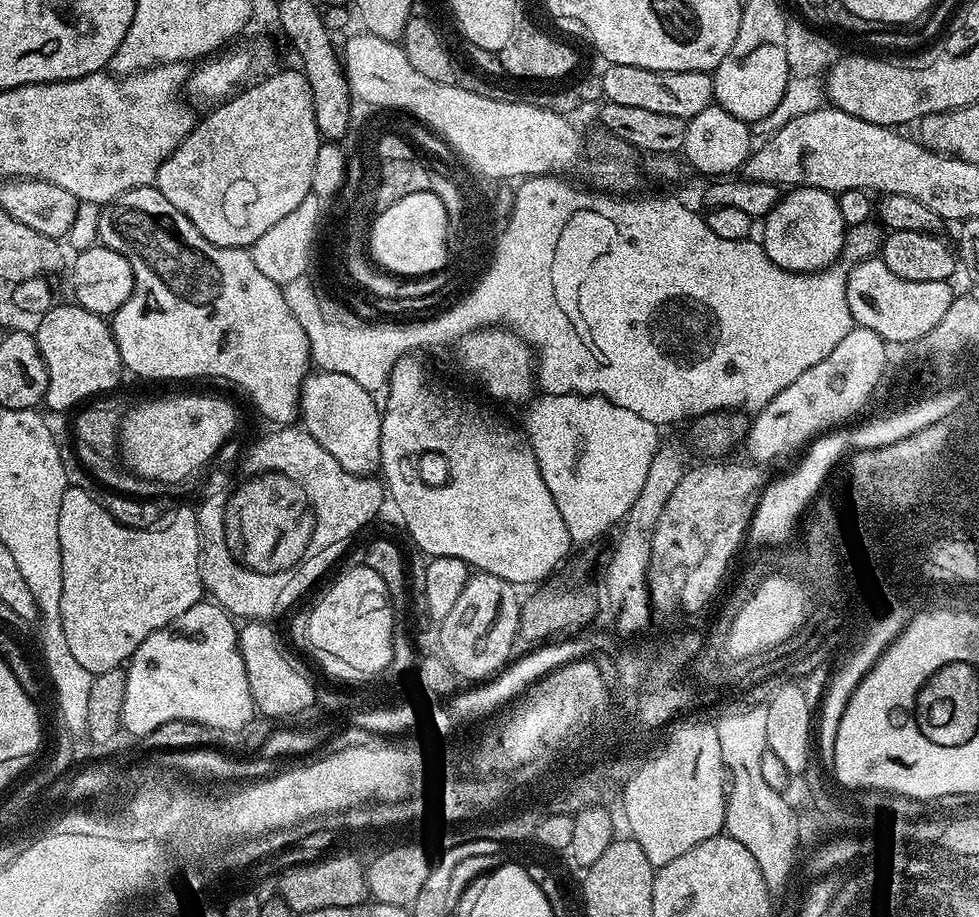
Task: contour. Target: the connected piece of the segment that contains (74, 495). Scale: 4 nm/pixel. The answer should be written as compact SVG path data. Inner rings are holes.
M70 486L62 494L62 506L58 506L58 546L62 554L60 617L66 646L93 677L127 665L150 634L186 614L190 606L201 603L206 592L200 573L200 521L193 509L178 509L176 521L165 528L131 528L119 524L86 489Z

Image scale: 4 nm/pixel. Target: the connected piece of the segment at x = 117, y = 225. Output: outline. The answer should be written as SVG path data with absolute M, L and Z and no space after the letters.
M154 186L146 188L135 188L126 194L122 194L115 202L105 204L99 209L98 230L96 235L99 243L110 250L118 250L130 262L130 270L134 274L134 290L122 307L110 318L112 333L116 339L116 345L120 351L120 360L124 363L125 369L136 376L141 376L144 380L196 380L199 376L217 376L220 380L229 380L232 384L237 384L250 399L256 403L256 408L268 420L273 420L276 426L292 426L297 423L300 414L300 385L310 375L313 367L312 351L310 342L306 338L306 330L302 330L302 322L294 318L290 306L284 297L284 289L276 284L258 266L254 266L254 258L251 251L243 248L223 248L214 246L182 214L182 210L176 209L171 202L166 202L166 198Z

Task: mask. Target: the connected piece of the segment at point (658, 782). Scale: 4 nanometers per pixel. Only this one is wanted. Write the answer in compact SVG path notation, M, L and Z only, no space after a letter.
M681 719L668 741L635 769L622 793L631 839L642 846L653 869L674 862L686 850L694 850L698 842L724 832L726 769L716 726L712 722L688 719Z

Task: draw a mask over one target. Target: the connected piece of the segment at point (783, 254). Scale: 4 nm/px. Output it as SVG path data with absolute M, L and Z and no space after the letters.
M793 187L781 195L779 202L773 206L767 216L763 217L764 237L762 243L764 252L782 270L787 272L821 272L823 268L831 268L841 259L846 239L846 225L842 218L842 210L838 210L838 199L833 193L821 188Z

